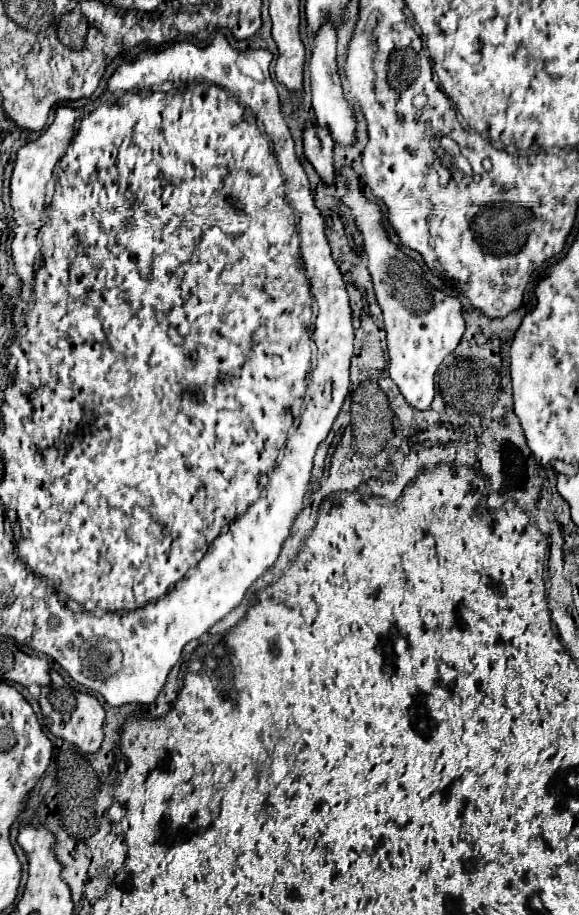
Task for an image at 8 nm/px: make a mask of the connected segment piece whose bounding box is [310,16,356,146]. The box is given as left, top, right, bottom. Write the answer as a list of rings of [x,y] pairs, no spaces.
[[[330,16],[320,26],[320,32],[316,32],[314,50],[312,50],[312,58],[310,58],[310,76],[312,76],[312,104],[314,104],[316,122],[324,124],[330,130],[334,142],[338,142],[342,146],[350,146],[354,142],[356,116],[354,116],[352,106],[346,102],[346,98],[342,94],[342,82],[338,76],[338,66],[336,66],[336,26]]]

